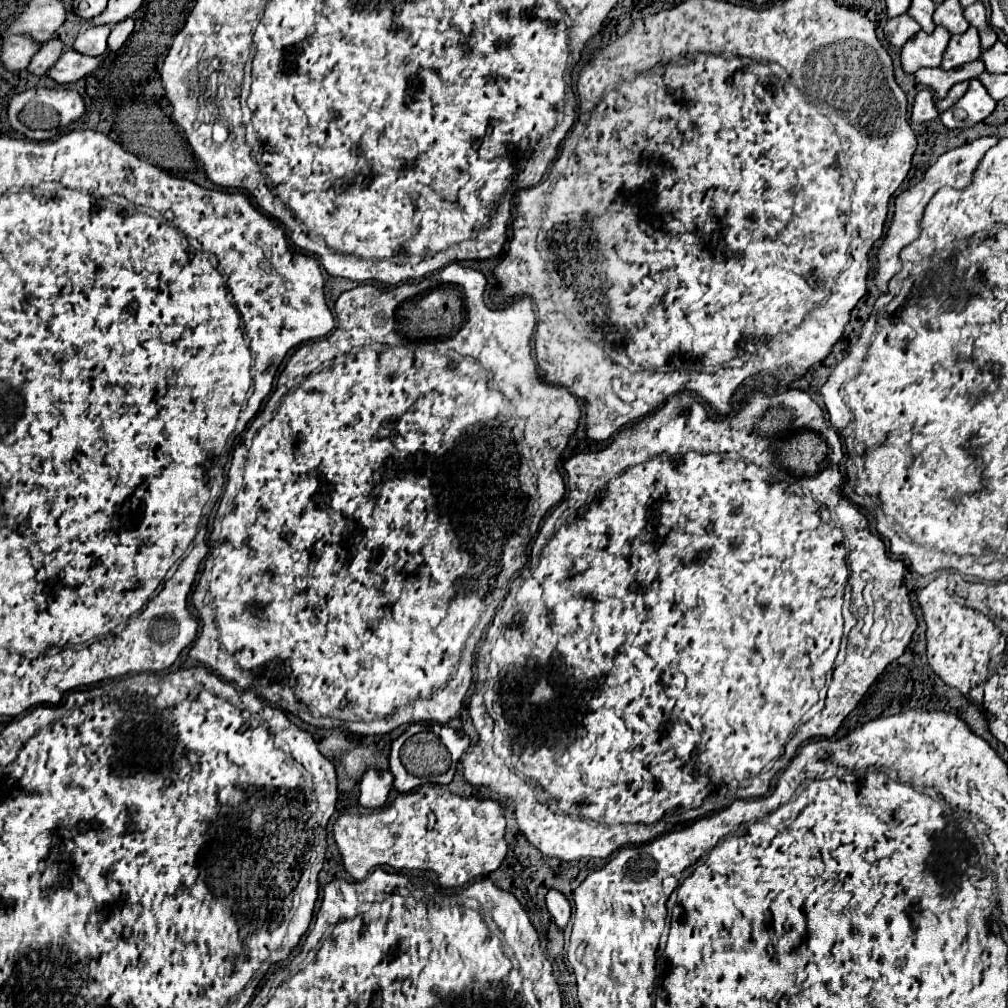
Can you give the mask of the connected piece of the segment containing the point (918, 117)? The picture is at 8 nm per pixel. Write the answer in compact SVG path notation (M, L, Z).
M921 89L917 95L915 95L915 101L913 101L913 109L911 109L911 119L915 123L927 123L927 121L933 121L937 117L937 109L933 105L933 95L929 89Z

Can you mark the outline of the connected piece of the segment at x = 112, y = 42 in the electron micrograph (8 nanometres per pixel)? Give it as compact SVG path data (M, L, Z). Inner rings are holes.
M129 17L129 19L125 19L125 21L121 21L121 23L117 23L113 27L113 31L109 35L109 41L107 41L107 45L111 47L111 51L117 51L117 49L123 47L123 43L127 41L127 37L133 33L133 27L135 27L135 19L133 17Z

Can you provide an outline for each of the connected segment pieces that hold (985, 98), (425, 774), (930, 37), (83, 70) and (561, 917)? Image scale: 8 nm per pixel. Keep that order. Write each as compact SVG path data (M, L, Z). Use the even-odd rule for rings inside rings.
M971 79L967 93L955 103L955 107L943 111L939 119L947 129L965 129L987 119L993 113L995 105L997 101L991 99L983 83L979 79Z
M439 723L429 725L421 733L415 733L413 737L409 737L399 749L399 753L395 751L391 753L389 765L395 777L395 789L399 793L409 793L423 785L449 785L453 781L457 761L467 753L467 749L469 749L467 735L457 733L455 729L439 725Z
M937 25L933 33L919 31L911 37L901 49L901 65L905 73L915 73L921 67L939 67L949 37L951 33L941 25Z
M69 47L63 53L63 57L59 59L59 63L55 63L47 71L47 75L53 77L57 83L75 83L75 81L87 77L89 73L97 71L105 59L107 59L107 53L99 55L99 57L89 57L89 55L79 53Z
M549 889L549 893L547 893L547 909L553 915L555 923L559 925L559 929L563 929L567 925L567 921L569 921L569 915L571 915L571 905L569 905L567 897L557 889Z

